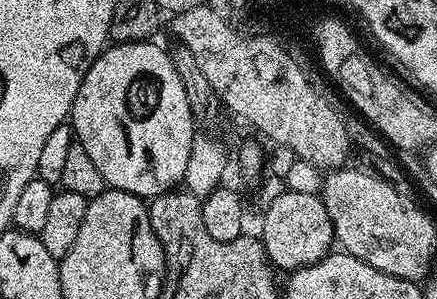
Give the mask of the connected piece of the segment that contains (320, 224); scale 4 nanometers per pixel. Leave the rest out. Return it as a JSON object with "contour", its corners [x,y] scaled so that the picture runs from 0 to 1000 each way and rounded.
{"contour":[[[652,639],[613,699],[602,702],[600,726],[604,742],[595,753],[590,789],[604,809],[604,849],[634,903],[689,900],[728,880],[762,843],[764,789],[755,719],[721,642],[714,649]]]}

